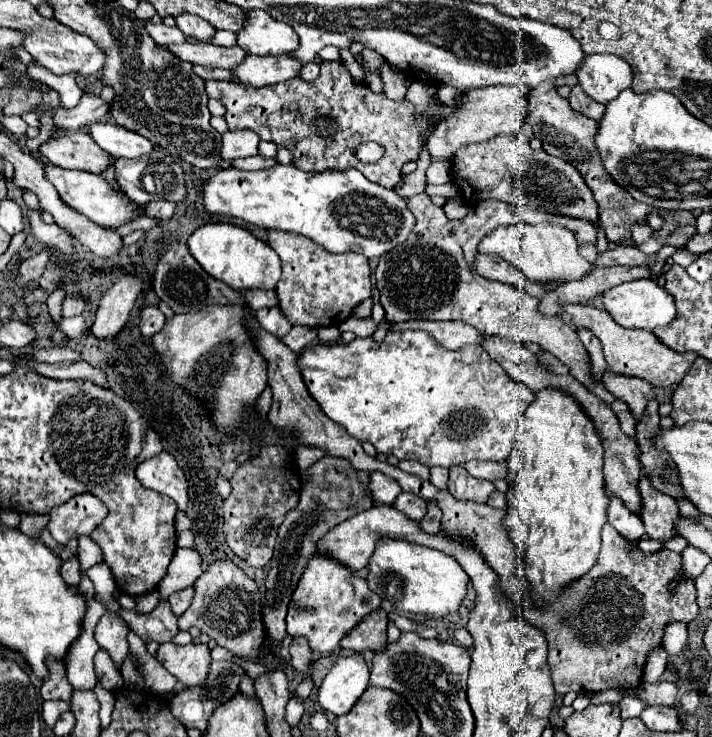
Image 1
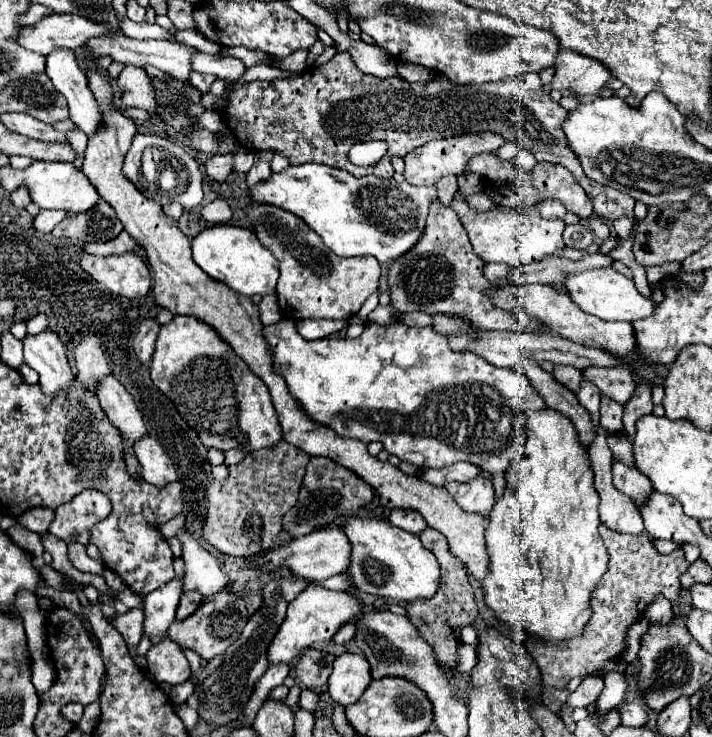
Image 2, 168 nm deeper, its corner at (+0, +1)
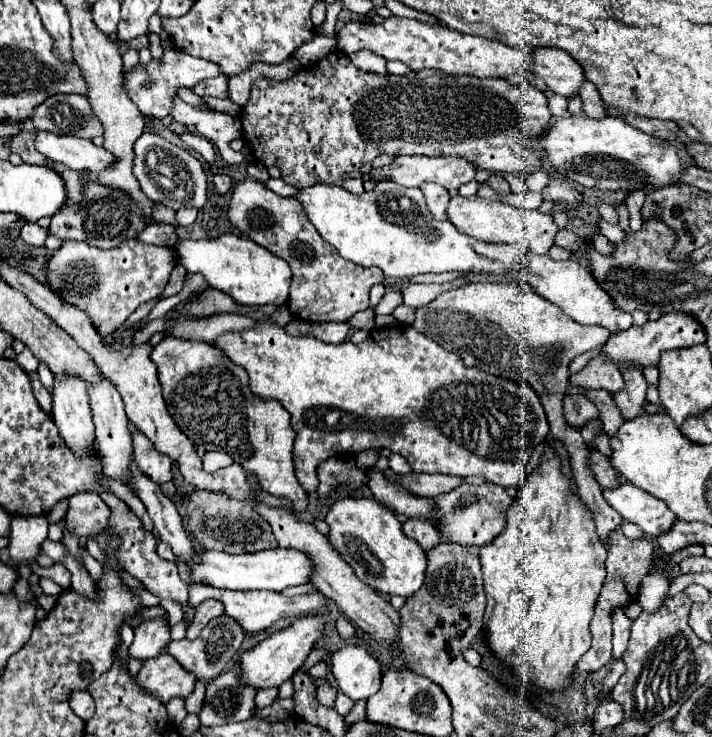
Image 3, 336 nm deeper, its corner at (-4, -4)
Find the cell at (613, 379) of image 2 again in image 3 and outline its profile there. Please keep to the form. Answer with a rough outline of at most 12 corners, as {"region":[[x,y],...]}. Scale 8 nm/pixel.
{"region":[[596,354],[570,384],[584,390],[622,388],[622,374]]}

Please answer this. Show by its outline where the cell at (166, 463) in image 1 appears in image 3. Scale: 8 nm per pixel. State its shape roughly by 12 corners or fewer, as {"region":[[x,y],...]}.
{"region":[[134,430],[138,470],[156,484],[172,480],[170,458]]}

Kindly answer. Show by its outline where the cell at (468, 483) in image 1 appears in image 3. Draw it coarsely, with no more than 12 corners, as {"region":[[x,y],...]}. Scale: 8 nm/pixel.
{"region":[[460,484],[434,498],[442,542],[490,544],[512,496],[494,484]]}

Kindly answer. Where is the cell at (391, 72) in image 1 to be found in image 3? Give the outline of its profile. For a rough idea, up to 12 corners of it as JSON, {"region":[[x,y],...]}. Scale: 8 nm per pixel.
{"region":[[372,52],[350,54],[360,70],[386,74],[386,60]]}

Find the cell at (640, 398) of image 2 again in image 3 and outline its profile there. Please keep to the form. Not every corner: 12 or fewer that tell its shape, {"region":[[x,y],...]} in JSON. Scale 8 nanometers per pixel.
{"region":[[622,366],[622,392],[612,394],[624,420],[644,414],[648,382]]}

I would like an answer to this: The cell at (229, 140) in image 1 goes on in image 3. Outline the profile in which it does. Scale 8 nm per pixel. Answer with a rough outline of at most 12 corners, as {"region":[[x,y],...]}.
{"region":[[216,174],[214,190],[226,194],[232,188],[232,180],[226,174]]}

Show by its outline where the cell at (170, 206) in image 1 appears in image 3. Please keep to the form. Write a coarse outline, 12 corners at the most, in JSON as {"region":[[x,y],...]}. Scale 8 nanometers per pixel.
{"region":[[180,208],[176,220],[180,226],[194,224],[196,208]]}

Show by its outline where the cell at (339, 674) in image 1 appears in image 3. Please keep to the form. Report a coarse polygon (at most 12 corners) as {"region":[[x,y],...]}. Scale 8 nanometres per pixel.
{"region":[[362,646],[332,654],[338,688],[352,700],[378,692],[380,662]]}

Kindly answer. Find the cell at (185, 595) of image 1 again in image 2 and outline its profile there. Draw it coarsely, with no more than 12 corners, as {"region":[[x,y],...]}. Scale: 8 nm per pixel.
{"region":[[198,591],[182,593],[176,619],[186,619],[202,603]]}

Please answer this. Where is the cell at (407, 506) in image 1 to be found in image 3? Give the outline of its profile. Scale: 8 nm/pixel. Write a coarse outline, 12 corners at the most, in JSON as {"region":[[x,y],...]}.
{"region":[[408,518],[402,530],[424,552],[440,544],[430,520]]}

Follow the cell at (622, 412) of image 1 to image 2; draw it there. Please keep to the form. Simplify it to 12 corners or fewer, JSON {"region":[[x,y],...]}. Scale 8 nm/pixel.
{"region":[[602,397],[600,425],[606,433],[622,431],[624,407]]}

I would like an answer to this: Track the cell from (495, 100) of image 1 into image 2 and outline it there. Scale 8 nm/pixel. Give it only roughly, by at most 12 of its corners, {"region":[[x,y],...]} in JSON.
{"region":[[456,135],[404,157],[408,183],[462,175],[470,157],[496,151],[502,135]]}

